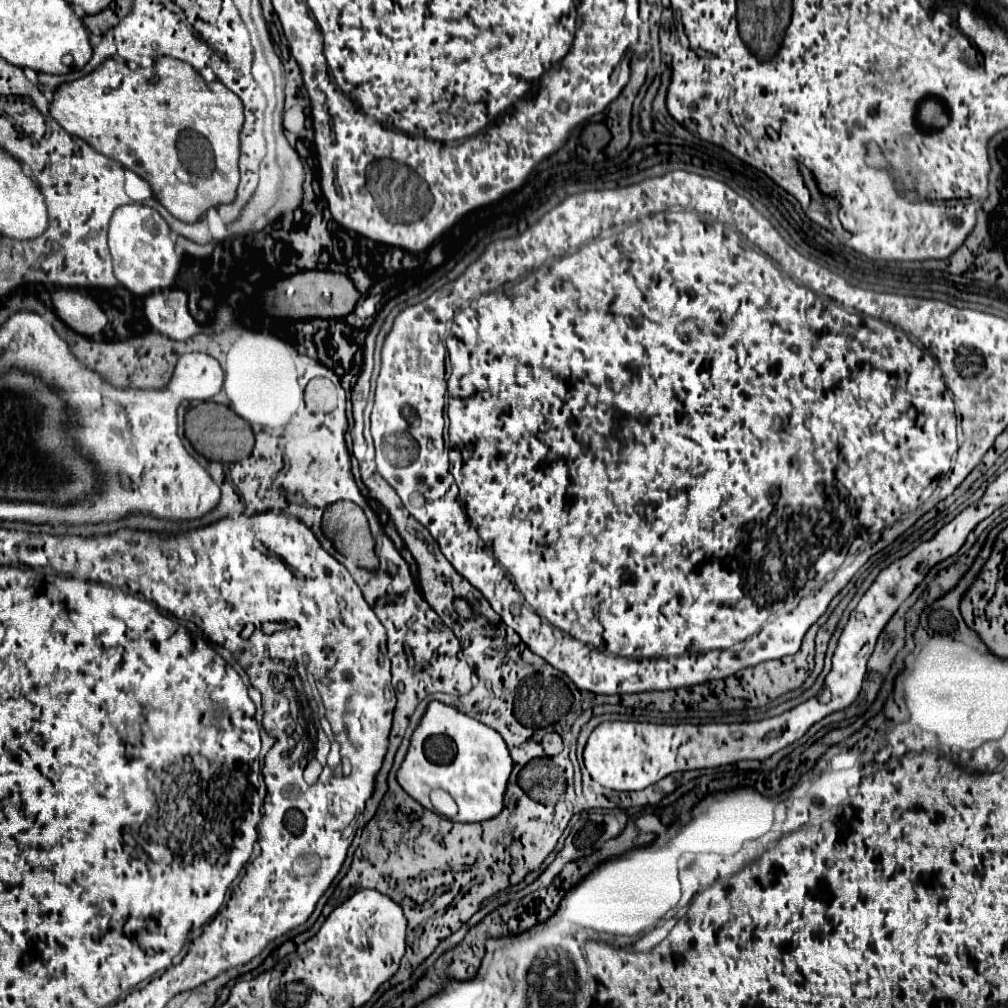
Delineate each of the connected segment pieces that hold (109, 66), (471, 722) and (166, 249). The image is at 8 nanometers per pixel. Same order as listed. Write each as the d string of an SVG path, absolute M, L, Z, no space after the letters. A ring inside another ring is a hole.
M113 57L105 59L95 71L91 71L89 75L77 79L77 81L71 81L71 83L63 83L59 85L59 89L55 91L55 97L53 97L53 103L49 105L49 113L51 117L71 135L77 135L81 139L85 139L91 147L95 147L99 153L119 161L125 169L131 169L133 173L137 173L139 177L143 177L145 181L151 183L151 189L153 189L153 195L155 199L171 213L175 215L177 219L183 219L187 223L193 223L197 221L209 207L217 207L221 203L231 203L235 199L235 191L237 191L237 185L239 185L239 167L237 167L237 159L239 159L239 131L241 131L241 125L243 125L243 103L241 99L229 91L221 81L211 81L209 85L205 83L205 79L193 69L189 67L189 63L181 63L179 59L169 59L169 57L161 57L153 63L153 85L149 81L149 75L151 71L149 69L143 69L143 67L137 67L135 71L129 69L127 63L123 61L117 61Z
M431 701L411 735L409 751L397 771L397 781L407 795L427 809L431 809L429 793L433 789L445 789L459 807L453 821L475 823L501 813L501 799L505 795L511 769L513 761L509 757L509 749L495 729L451 705Z
M131 203L115 209L109 223L109 251L113 257L113 271L117 281L135 295L149 295L171 287L179 271L179 257L169 237L167 221L151 207Z

